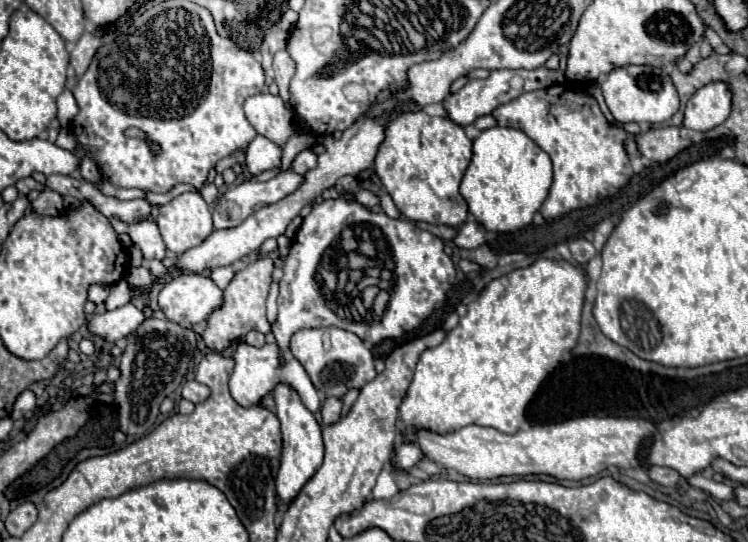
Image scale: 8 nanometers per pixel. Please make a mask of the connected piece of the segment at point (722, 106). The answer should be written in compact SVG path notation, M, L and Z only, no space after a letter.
M708 83L706 87L698 89L690 103L686 105L684 125L694 131L710 131L716 125L724 123L730 115L732 95L726 83Z

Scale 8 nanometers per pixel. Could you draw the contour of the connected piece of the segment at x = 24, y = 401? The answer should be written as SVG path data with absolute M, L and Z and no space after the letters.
M26 389L26 391L22 391L22 395L18 395L18 399L14 403L14 411L12 411L10 417L12 419L20 419L28 411L32 411L34 407L36 407L36 395L34 395L34 391Z

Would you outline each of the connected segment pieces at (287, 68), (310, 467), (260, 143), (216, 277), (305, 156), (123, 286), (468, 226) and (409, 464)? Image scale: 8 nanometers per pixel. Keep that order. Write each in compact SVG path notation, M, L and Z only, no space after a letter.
M284 49L284 51L278 51L276 55L274 55L274 81L276 81L276 85L278 85L278 89L280 89L280 97L284 99L284 101L288 101L288 83L290 83L290 79L292 79L292 75L294 75L294 61L290 59L290 55L288 55L288 51Z
M278 385L274 389L274 401L276 401L276 417L280 419L282 425L282 453L280 453L280 469L276 477L276 497L280 503L288 505L296 499L298 491L322 465L324 445L316 417L304 407L304 403L300 401L294 389L290 389L288 385Z
M256 135L256 139L248 145L246 157L248 157L246 159L246 169L252 175L258 175L262 171L280 167L282 147L278 147L274 141L270 141L270 139L262 137L262 135Z
M216 267L214 271L210 271L210 279L212 279L220 289L224 289L224 287L230 283L232 277L234 277L234 271L232 271L230 267Z
M302 151L300 155L296 155L296 159L290 163L290 169L294 171L294 173L298 173L298 175L304 175L306 171L310 171L310 169L314 169L316 167L316 153L312 153L312 151Z
M120 279L118 283L110 285L110 295L106 299L106 309L118 309L122 305L126 305L132 299L130 295L130 285L126 279Z
M468 219L458 227L458 235L454 237L454 243L460 249L476 249L484 243L484 235L486 235L486 229L478 221Z
M400 443L400 447L396 447L394 453L396 453L396 461L402 469L412 469L420 459L424 459L418 445L412 445L412 443Z

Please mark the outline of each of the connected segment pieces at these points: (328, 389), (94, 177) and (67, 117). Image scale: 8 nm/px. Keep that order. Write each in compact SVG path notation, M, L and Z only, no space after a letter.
M324 327L296 331L290 341L290 351L310 375L314 387L322 391L326 397L342 399L348 389L360 391L368 381L372 381L370 375L376 375L374 367L370 367L370 359L374 359L372 353L364 347L360 337L344 329Z
M84 157L84 159L82 159L80 173L82 173L82 177L84 177L88 183L96 183L96 181L100 181L100 171L98 171L98 167L94 165L94 161L92 161L90 157Z
M64 89L62 95L58 97L58 119L62 123L62 127L68 129L70 121L74 119L74 115L78 113L78 105L76 105L76 99L72 95L70 89Z

